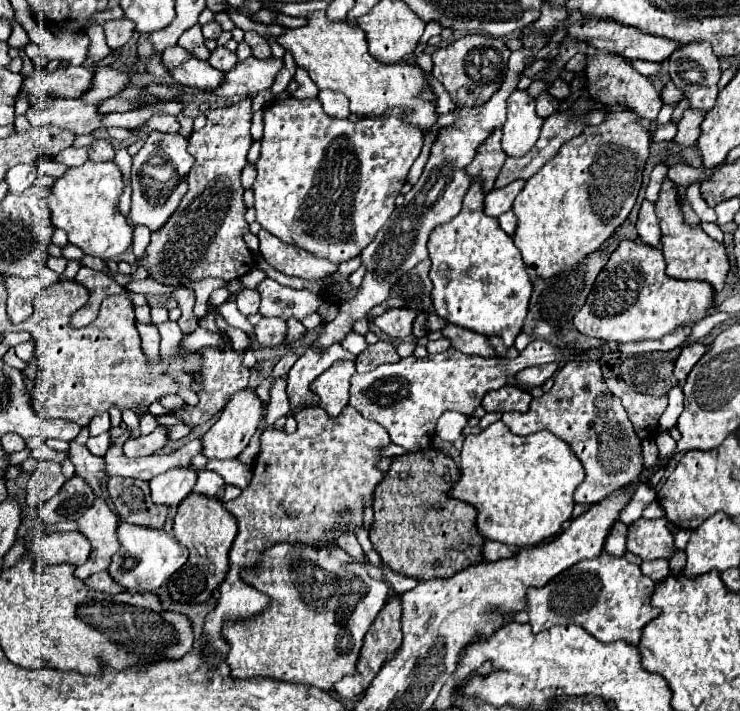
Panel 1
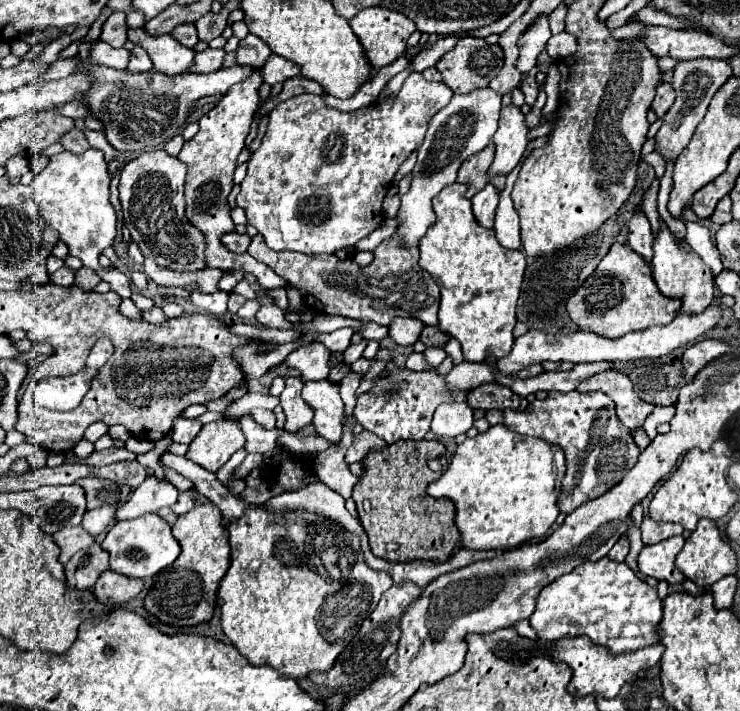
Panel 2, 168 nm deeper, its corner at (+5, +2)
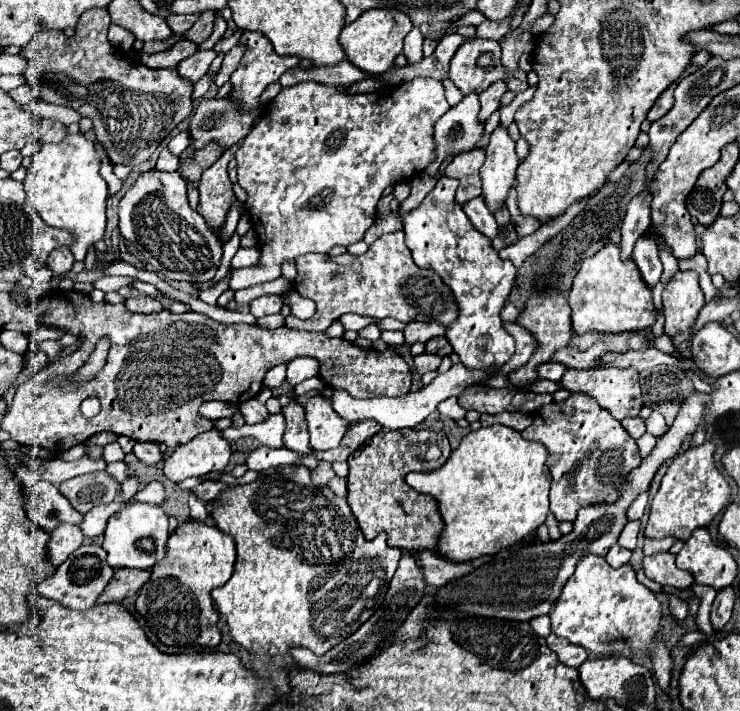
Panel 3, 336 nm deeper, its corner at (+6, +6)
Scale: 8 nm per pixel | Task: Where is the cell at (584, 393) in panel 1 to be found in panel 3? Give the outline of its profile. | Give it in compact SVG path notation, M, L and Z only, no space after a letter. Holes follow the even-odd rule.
M572 392L562 402L550 402L532 414L532 424L522 432L526 440L548 446L548 468L552 474L550 510L556 520L574 520L582 506L614 502L626 474L640 464L636 440L606 408L590 394Z

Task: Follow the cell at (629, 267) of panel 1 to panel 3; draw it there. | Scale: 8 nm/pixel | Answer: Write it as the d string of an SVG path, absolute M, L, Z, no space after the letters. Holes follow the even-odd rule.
M606 244L598 254L582 262L568 296L574 332L624 332L648 330L656 322L652 290L642 280L634 260L622 260L616 244Z

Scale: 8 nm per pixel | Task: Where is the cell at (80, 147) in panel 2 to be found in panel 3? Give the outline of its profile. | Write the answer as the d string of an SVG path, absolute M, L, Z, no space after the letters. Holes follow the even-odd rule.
M40 120L40 140L42 142L50 142L50 144L60 144L66 136L68 130L62 122L54 122L54 120Z

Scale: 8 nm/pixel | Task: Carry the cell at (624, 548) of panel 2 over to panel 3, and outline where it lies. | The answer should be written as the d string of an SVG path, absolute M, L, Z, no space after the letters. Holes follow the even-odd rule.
M614 544L614 546L610 548L610 552L606 554L606 562L608 562L610 566L614 566L614 568L618 568L618 566L622 566L622 564L628 564L628 562L630 562L630 550L622 548L620 544Z

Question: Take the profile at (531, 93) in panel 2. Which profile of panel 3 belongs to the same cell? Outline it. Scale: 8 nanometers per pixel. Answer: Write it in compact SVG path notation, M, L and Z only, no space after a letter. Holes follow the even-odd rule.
M472 38L468 42L464 42L456 54L452 56L450 62L450 80L460 88L462 94L468 94L472 90L482 92L486 90L492 82L496 80L506 80L513 77L513 91L515 94L524 92L528 88L528 80L526 80L526 72L518 70L514 75L506 73L502 62L500 62L500 44L496 40L484 40L484 38Z

